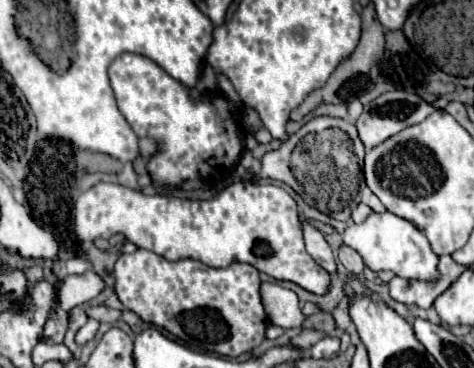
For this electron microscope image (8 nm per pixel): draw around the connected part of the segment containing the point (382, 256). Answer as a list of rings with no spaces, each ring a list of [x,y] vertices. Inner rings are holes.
[[[372,213],[362,223],[352,223],[350,227],[346,227],[342,237],[348,247],[356,249],[364,257],[364,263],[372,271],[388,269],[400,277],[424,279],[424,281],[434,281],[438,277],[438,271],[436,271],[438,257],[430,249],[426,235],[420,229],[416,229],[410,221],[394,213],[382,213],[382,215]]]

